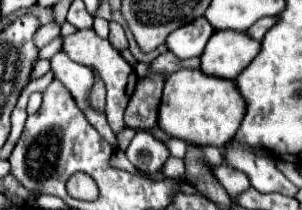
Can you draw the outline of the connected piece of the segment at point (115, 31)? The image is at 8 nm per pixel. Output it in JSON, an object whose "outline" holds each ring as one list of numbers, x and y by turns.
{"outline":[[110,20,110,36,108,36,108,40,112,42,114,48,128,48,128,42,126,42,126,36,124,36,124,28,118,22]]}

